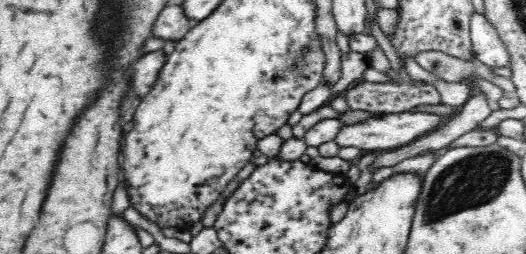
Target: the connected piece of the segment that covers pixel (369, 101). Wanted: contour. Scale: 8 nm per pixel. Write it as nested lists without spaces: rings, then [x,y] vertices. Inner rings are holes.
[[[392,69],[387,74],[395,80],[390,84],[373,84],[368,81],[359,81],[344,94],[351,110],[368,110],[368,112],[400,113],[418,104],[441,104],[440,94],[430,84],[413,86],[416,81],[411,80],[404,70],[402,76],[397,75]]]

